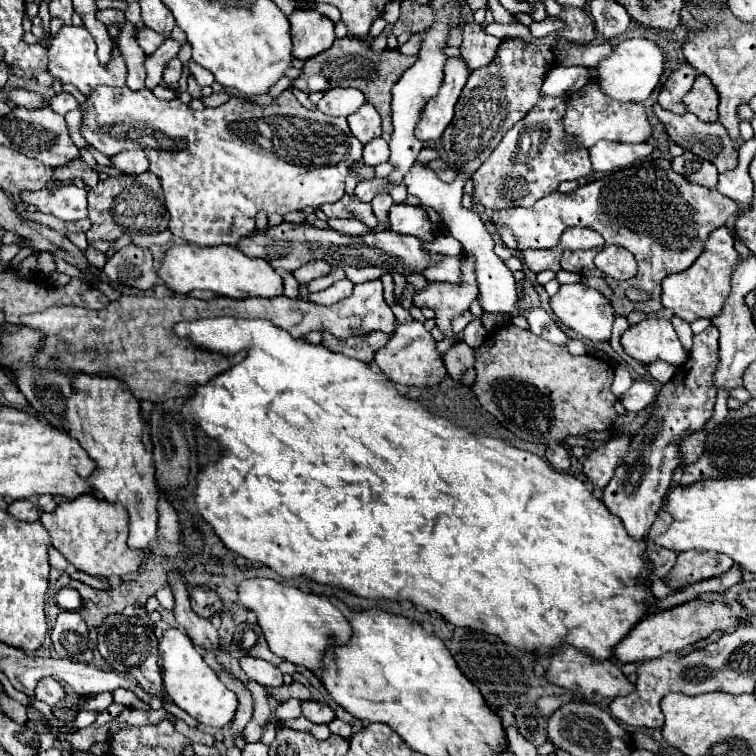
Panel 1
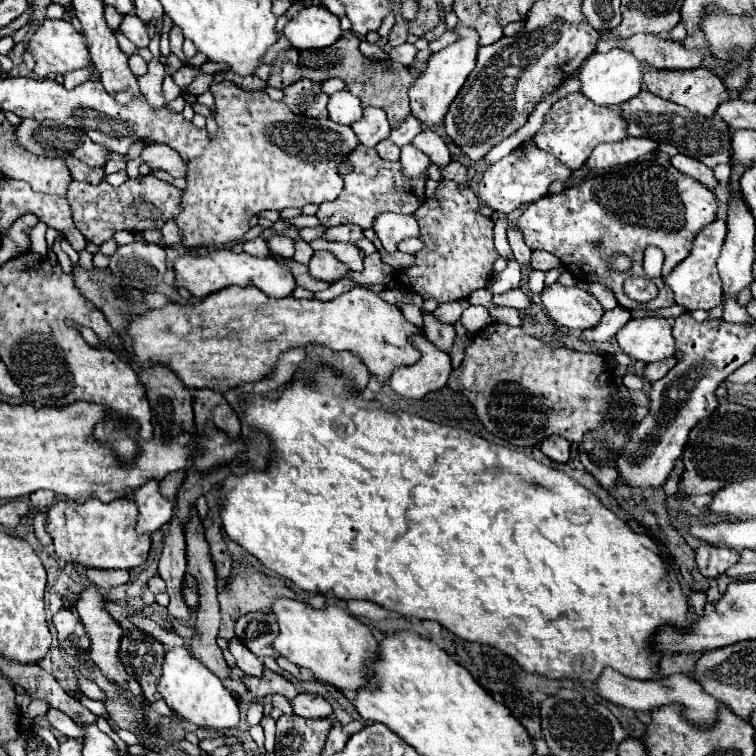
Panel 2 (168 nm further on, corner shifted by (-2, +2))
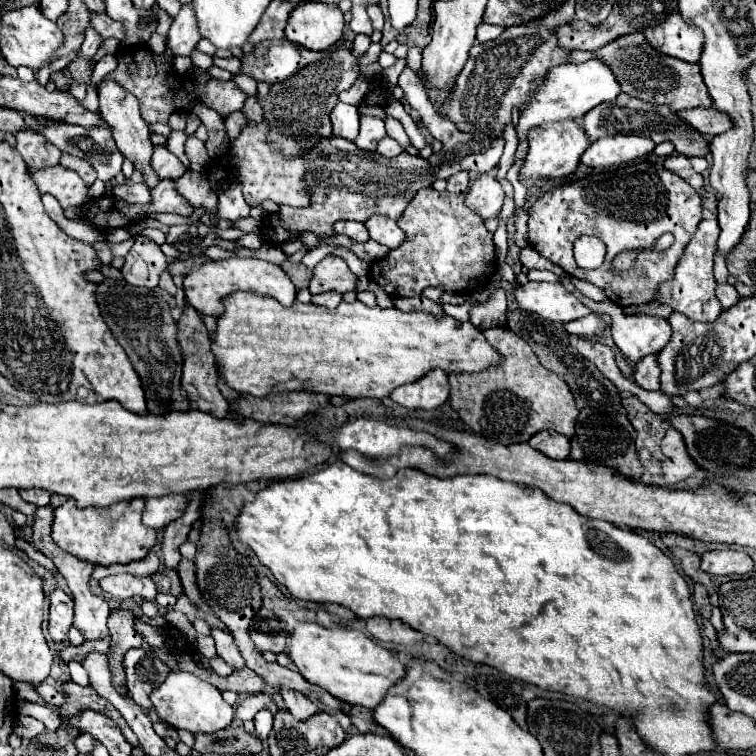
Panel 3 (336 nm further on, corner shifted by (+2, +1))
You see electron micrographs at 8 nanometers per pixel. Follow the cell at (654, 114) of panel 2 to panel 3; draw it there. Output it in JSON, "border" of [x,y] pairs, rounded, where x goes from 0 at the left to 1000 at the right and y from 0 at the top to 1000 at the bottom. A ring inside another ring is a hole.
{"border":[[[820,123],[812,134],[794,136],[794,139],[788,139],[788,144],[780,144],[770,155],[770,171],[778,179],[780,189],[786,189],[788,184],[802,181],[802,179],[825,176],[825,179],[852,179],[852,181],[860,181],[865,189],[886,187],[886,189],[892,189],[894,200],[907,208],[918,208],[918,205],[931,208],[937,202],[937,184],[926,181],[926,176],[921,176],[918,171],[910,171],[910,165],[899,163],[894,149],[889,144],[884,144],[884,139],[852,136],[852,134],[825,126],[825,123]]]}

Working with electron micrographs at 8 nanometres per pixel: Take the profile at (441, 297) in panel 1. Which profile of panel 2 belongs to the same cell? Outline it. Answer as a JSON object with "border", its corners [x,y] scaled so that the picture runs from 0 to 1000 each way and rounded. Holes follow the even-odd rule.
{"border":[[[585,238],[579,243],[577,259],[561,265],[548,280],[563,328],[550,333],[548,352],[526,360],[532,378],[545,381],[561,397],[571,394],[579,402],[614,397],[622,386],[646,378],[659,333],[653,328],[653,294],[632,283],[632,272],[632,262],[622,249],[606,251],[598,238]]]}

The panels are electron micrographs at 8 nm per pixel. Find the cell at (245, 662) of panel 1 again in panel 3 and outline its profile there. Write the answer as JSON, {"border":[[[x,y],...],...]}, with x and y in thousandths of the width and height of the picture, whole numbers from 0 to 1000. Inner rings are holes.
{"border":[[[280,832],[280,845],[286,851],[286,864],[307,882],[307,885],[317,885],[323,882],[323,872],[317,869],[317,861],[312,858],[310,843],[302,835],[294,832]]]}

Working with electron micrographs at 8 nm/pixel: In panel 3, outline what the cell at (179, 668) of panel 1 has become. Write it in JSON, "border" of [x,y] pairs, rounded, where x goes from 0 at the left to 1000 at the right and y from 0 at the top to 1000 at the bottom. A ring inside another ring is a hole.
{"border":[[[228,888],[220,896],[217,906],[212,906],[212,911],[201,914],[198,925],[201,925],[201,933],[204,933],[212,954],[222,956],[230,964],[251,967],[257,972],[259,970],[286,970],[291,964],[302,962],[310,948],[310,938],[294,925],[294,917],[283,906],[278,906],[251,890]]]}

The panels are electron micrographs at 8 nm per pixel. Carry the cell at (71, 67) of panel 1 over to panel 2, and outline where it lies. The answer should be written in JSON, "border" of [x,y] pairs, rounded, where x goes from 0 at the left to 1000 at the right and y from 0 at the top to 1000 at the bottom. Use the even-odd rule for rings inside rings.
{"border":[[[58,26],[50,40],[45,42],[45,48],[40,50],[34,66],[40,66],[48,77],[48,90],[45,90],[45,98],[50,103],[61,103],[66,95],[69,98],[87,98],[87,95],[95,95],[95,93],[108,93],[108,90],[119,90],[119,106],[132,106],[132,98],[130,93],[124,90],[122,85],[122,77],[119,77],[119,66],[114,61],[114,53],[106,42],[98,40],[98,34],[90,29],[90,26]]]}

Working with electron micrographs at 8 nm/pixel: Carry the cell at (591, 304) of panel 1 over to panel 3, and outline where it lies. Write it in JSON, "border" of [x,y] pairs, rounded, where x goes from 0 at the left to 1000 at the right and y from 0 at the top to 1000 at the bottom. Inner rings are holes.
{"border":[[[698,372],[696,377],[683,380],[680,393],[688,409],[738,427],[759,425],[780,414],[780,409],[772,406],[757,388],[746,385],[743,374]]]}

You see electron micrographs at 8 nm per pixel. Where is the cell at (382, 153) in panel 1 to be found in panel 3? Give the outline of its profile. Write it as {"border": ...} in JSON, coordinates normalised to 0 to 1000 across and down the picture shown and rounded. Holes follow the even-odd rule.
{"border":[[[508,181],[503,189],[500,189],[500,202],[508,205],[508,208],[524,208],[529,205],[534,197],[526,192],[526,187],[521,187],[519,181]]]}

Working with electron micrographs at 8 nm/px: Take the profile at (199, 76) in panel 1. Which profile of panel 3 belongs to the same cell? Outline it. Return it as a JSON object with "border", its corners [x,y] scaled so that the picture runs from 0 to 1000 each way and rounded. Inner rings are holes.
{"border":[[[315,98],[308,101],[312,114],[323,120],[327,127],[337,127],[340,123],[340,107],[328,99]]]}

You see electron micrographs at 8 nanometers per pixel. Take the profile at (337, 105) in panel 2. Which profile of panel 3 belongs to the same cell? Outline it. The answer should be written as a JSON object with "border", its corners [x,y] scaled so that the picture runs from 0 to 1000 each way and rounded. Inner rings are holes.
{"border":[[[447,136],[439,149],[439,168],[442,168],[442,179],[444,181],[455,181],[468,187],[474,179],[474,160],[476,160],[476,149],[474,142],[468,139],[458,139],[458,136]]]}

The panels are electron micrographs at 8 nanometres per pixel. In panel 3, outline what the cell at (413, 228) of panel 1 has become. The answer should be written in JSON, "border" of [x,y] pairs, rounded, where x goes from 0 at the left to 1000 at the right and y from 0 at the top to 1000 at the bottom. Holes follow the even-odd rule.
{"border":[[[492,287],[481,298],[489,308],[489,316],[495,316],[503,324],[511,324],[513,329],[524,329],[534,319],[534,306],[516,287]]]}

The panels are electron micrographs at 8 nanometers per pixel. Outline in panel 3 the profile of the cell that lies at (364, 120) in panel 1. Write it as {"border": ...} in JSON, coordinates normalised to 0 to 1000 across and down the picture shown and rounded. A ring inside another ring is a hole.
{"border":[[[476,155],[476,176],[468,184],[471,192],[476,192],[476,197],[487,197],[487,200],[497,200],[500,187],[511,179],[508,171],[508,160],[500,155]]]}

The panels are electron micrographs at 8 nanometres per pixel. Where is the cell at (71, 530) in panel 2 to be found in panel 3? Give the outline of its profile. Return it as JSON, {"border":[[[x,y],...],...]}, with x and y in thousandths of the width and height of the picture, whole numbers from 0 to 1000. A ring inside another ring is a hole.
{"border":[[[90,660],[85,668],[71,673],[69,713],[71,718],[90,729],[98,737],[119,742],[124,747],[148,747],[148,745],[172,745],[188,739],[198,731],[206,718],[206,702],[190,697],[185,684],[190,673],[190,660],[161,663],[138,673],[103,673],[98,660]]]}

